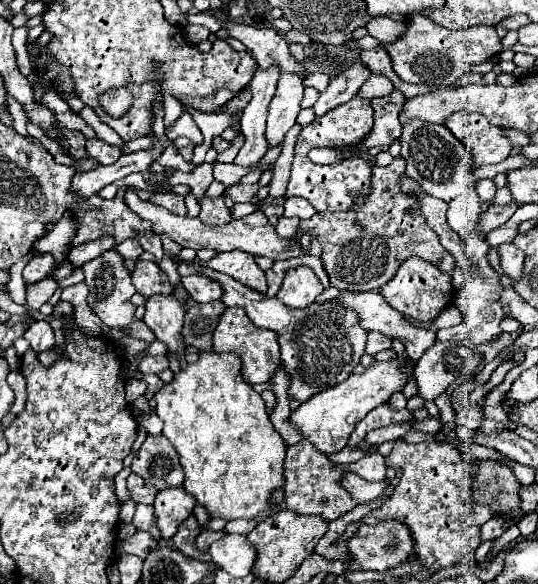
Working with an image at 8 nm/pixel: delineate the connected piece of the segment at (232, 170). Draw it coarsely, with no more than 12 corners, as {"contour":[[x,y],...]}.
{"contour":[[213,162],[213,178],[229,186],[241,176],[259,168],[261,162],[249,170],[243,166]]}

